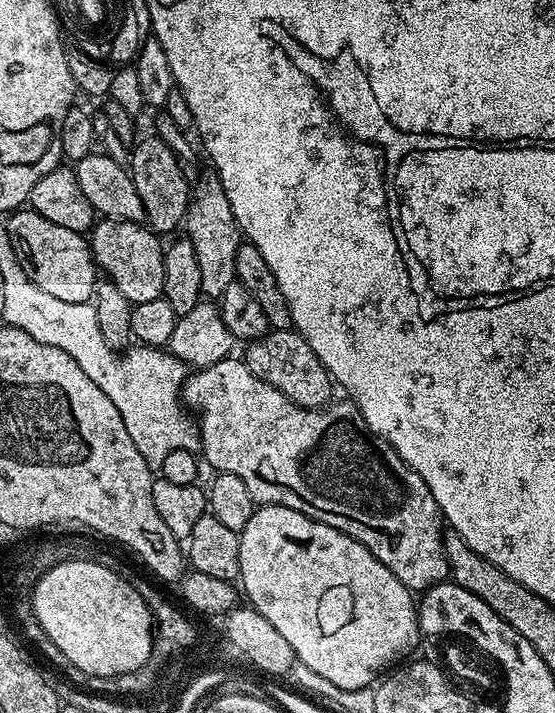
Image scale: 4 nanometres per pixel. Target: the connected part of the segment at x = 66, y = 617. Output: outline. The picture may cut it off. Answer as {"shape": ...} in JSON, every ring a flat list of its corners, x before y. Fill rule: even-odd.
{"shape":[[67,560,48,569,32,589,33,612,42,630,58,646,65,661,88,676,115,678,137,671,153,659,154,621,146,602,118,573,89,560]]}

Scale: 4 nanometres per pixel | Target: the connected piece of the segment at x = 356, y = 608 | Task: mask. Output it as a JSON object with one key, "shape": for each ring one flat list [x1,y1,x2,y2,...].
{"shape":[[286,506,257,507,250,522,240,531,239,583,243,595,244,592,248,595,247,603,294,646,297,661,342,690,372,688,383,668,391,669,403,652,410,651,422,640,418,604,412,589,402,586,402,582,354,538]]}

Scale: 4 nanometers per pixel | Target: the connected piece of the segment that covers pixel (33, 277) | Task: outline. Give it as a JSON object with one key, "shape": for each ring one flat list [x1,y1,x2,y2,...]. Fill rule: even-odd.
{"shape":[[31,210,11,213,6,227,12,235,14,254,22,270,26,270,30,282,34,282,38,290,46,290,46,294,59,298,61,302,86,304,95,297,98,279,96,259,92,256,91,243,81,233,66,230,66,226,57,226]]}

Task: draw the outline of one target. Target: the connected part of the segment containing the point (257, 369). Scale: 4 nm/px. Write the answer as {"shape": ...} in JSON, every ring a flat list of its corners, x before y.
{"shape":[[295,330,286,332,269,331,261,340,251,341,242,353,244,365,249,368,262,382,274,386,290,402,303,408,323,408,333,399,334,381,322,366,318,354,310,350,303,336]]}

